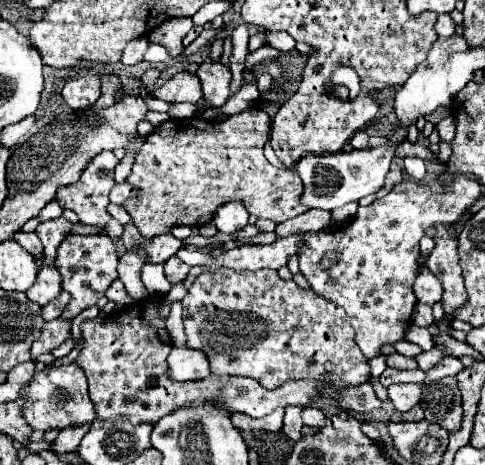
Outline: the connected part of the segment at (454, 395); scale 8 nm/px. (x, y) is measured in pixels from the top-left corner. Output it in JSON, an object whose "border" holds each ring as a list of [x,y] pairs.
{"border":[[[454,376],[442,378],[438,382],[422,384],[420,406],[428,422],[444,426],[448,432],[460,428],[462,422],[462,400],[458,382]]]}

